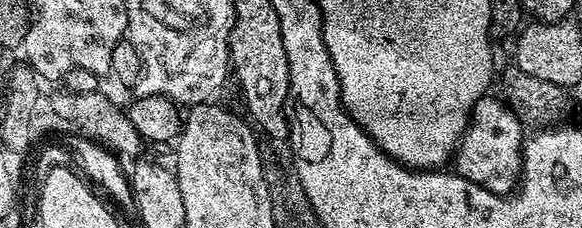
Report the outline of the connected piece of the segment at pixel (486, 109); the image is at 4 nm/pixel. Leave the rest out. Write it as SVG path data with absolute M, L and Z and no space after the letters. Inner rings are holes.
M484 96L471 109L471 121L453 155L454 173L494 194L510 194L523 172L524 123L498 97ZM512 182L512 186L511 186Z

